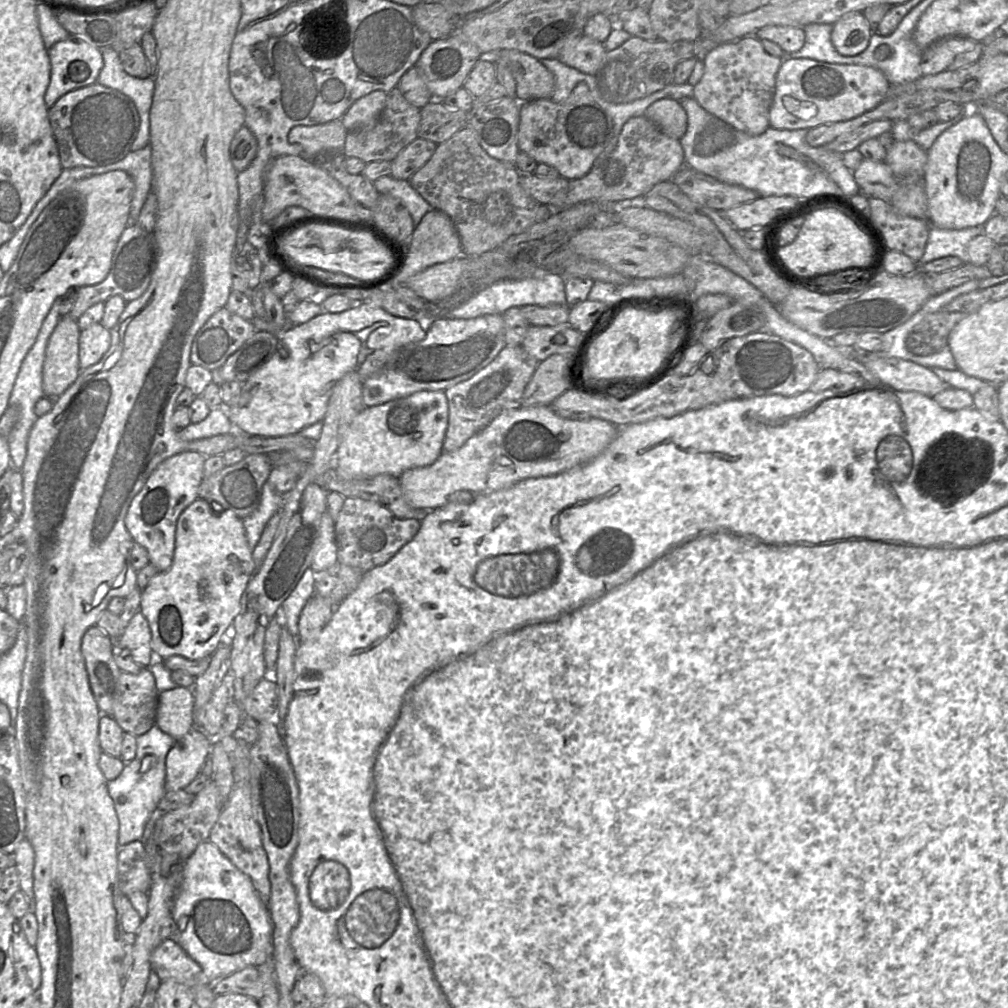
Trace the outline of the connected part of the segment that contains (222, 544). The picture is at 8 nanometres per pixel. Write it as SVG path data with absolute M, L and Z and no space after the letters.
M198 498L192 502L178 518L172 566L156 574L142 591L140 612L149 623L155 660L165 660L171 656L200 660L212 656L225 640L226 630L240 613L241 598L253 576L242 565L253 565L256 572L243 520L230 510L213 508L205 499Z

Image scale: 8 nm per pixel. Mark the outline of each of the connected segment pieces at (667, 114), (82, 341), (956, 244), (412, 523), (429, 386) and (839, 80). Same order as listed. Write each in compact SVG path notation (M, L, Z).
M671 98L653 102L644 116L653 122L667 136L680 140L687 130L687 115L683 107Z
M101 323L90 325L81 330L79 337L80 369L86 369L99 362L110 345L110 330Z
M930 226L924 254L917 264L923 265L948 256L958 257L963 263L968 263L967 245L981 233L983 233L983 227L956 230Z
M346 497L334 521L337 561L366 572L389 561L419 531L420 520L396 517L387 507L362 498Z
M500 314L484 315L472 319L437 319L427 330L423 340L399 348L380 371L363 381L363 403L366 407L371 407L404 398L419 391L446 391L486 367L505 346L505 327Z
M784 58L776 75L769 125L777 130L809 130L851 120L877 107L889 96L889 89L890 83L885 75L871 66Z

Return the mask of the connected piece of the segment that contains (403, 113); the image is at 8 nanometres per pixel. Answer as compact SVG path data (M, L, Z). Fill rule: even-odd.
M395 87L387 93L385 106L373 127L352 130L347 133L343 153L346 158L356 157L365 163L392 161L418 137L419 123L420 109L410 104L400 90Z

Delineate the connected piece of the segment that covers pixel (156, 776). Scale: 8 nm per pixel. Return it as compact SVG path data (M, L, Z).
M156 724L150 730L136 738L136 754L132 761L125 764L121 774L114 780L107 783L108 793L113 800L115 811L119 821L118 846L141 840L145 825L156 809L159 801L165 794L166 781L166 756L174 746L176 740L169 734L164 733Z

